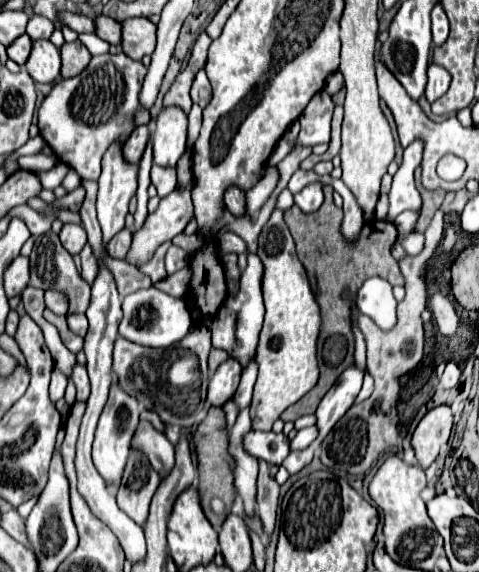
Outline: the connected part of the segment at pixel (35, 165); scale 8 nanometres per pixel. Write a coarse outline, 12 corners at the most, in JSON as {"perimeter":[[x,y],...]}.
{"perimeter":[[21,156],[19,168],[41,172],[51,170],[55,156]]}

